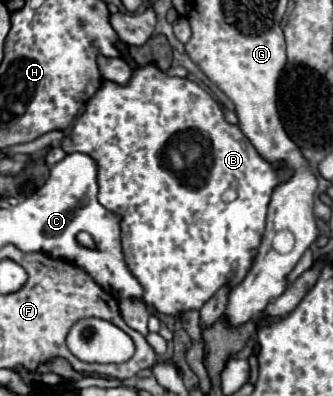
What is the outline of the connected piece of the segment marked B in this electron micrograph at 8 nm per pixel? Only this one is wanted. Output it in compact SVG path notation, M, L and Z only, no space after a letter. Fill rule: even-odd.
M142 66L138 70L134 70L132 80L126 86L114 84L104 80L100 90L94 94L94 98L90 98L86 102L86 110L84 114L80 114L80 118L74 120L72 128L68 130L64 142L62 142L64 152L84 152L88 156L92 156L98 162L98 202L110 210L122 216L122 248L124 248L124 258L126 264L130 268L130 272L140 280L140 284L144 286L144 302L148 306L152 306L156 312L160 314L170 314L170 316L178 316L182 312L188 310L200 310L224 284L232 282L238 284L246 272L252 266L252 260L256 256L256 248L260 246L260 238L264 232L264 220L266 220L266 206L270 202L270 194L274 190L274 186L286 176L286 172L280 172L278 166L268 164L250 144L250 140L242 134L242 130L238 126L232 126L226 122L222 108L218 106L218 102L206 92L202 90L196 82L188 80L188 78L172 78L162 74L162 70L158 70L156 66ZM226 190L236 190L238 196L232 202L224 202L222 194Z

